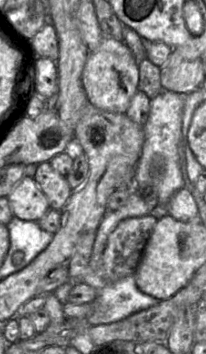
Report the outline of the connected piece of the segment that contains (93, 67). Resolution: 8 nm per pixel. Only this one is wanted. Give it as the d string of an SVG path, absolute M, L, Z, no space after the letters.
M103 37L94 51L89 53L82 72L83 87L88 101L95 107L115 113L126 113L132 97L138 91L139 65L125 43L111 37Z

